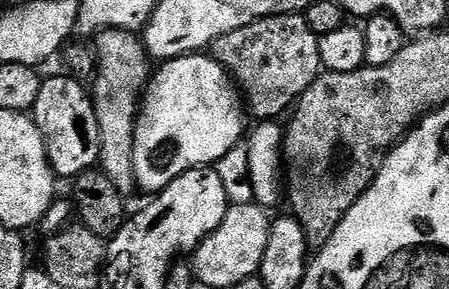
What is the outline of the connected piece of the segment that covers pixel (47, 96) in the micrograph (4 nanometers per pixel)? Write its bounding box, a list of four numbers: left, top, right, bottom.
[30,74,100,180]

